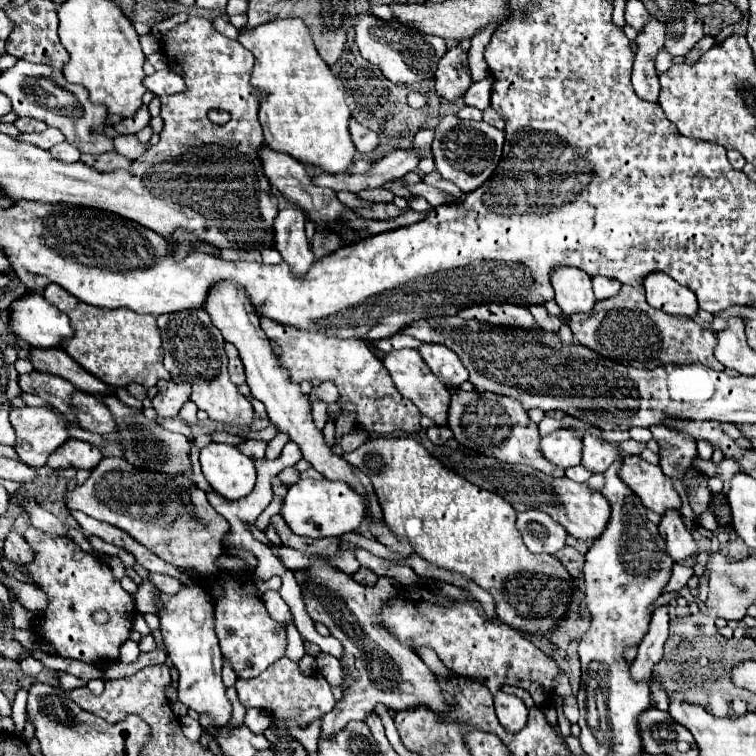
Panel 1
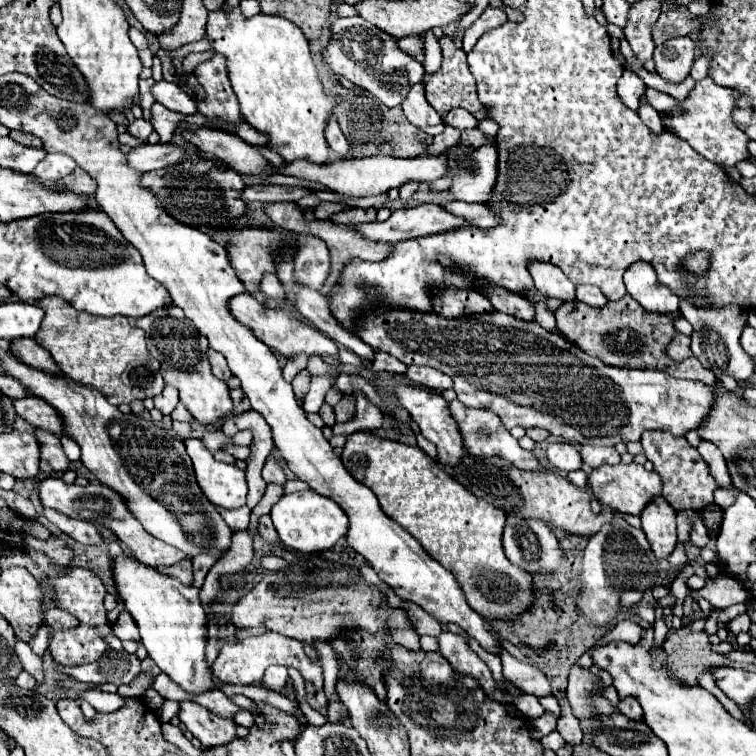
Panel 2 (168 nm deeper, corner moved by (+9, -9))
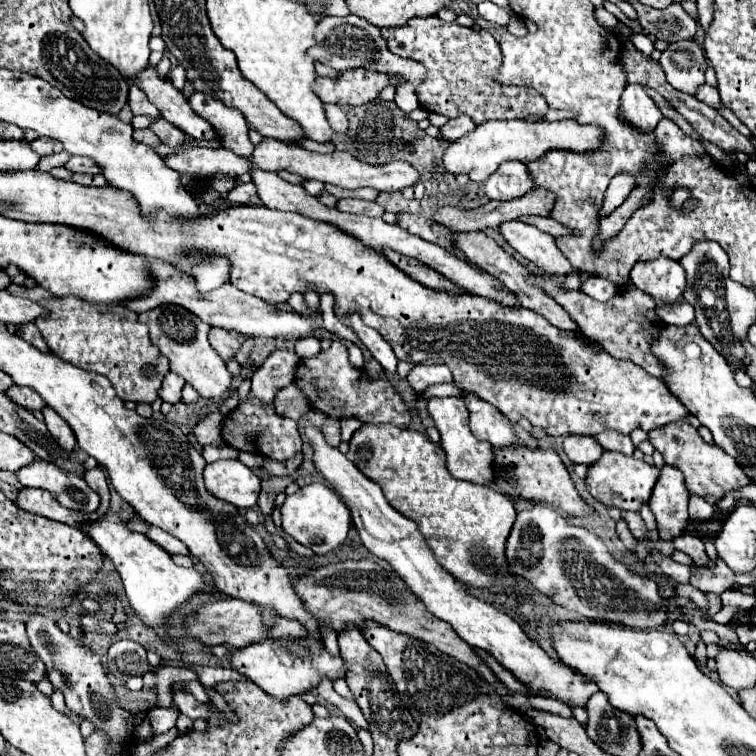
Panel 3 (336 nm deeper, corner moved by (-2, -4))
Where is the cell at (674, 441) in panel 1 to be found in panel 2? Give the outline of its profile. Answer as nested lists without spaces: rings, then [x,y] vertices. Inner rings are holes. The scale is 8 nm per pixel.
[[[644,432],[642,434],[642,446],[646,458],[654,464],[654,472],[660,474],[664,490],[662,496],[668,500],[668,504],[674,510],[692,508],[702,510],[708,504],[712,504],[712,492],[718,488],[714,478],[708,472],[706,462],[700,458],[698,450],[692,448],[684,436],[672,436],[666,432]]]

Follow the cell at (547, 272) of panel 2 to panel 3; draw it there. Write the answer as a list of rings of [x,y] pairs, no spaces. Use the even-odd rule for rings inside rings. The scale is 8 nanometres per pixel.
[[[519,219],[505,221],[501,227],[505,241],[521,253],[525,259],[535,263],[547,275],[567,275],[571,273],[571,263],[555,245],[555,237],[539,231],[537,227],[523,223]]]

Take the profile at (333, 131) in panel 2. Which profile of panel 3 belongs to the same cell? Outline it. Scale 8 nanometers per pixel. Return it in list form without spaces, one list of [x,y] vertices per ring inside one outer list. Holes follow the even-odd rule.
[[[325,105],[325,115],[327,115],[327,121],[329,121],[333,131],[337,131],[337,133],[345,133],[347,131],[349,123],[347,123],[347,117],[341,111],[339,105]]]

